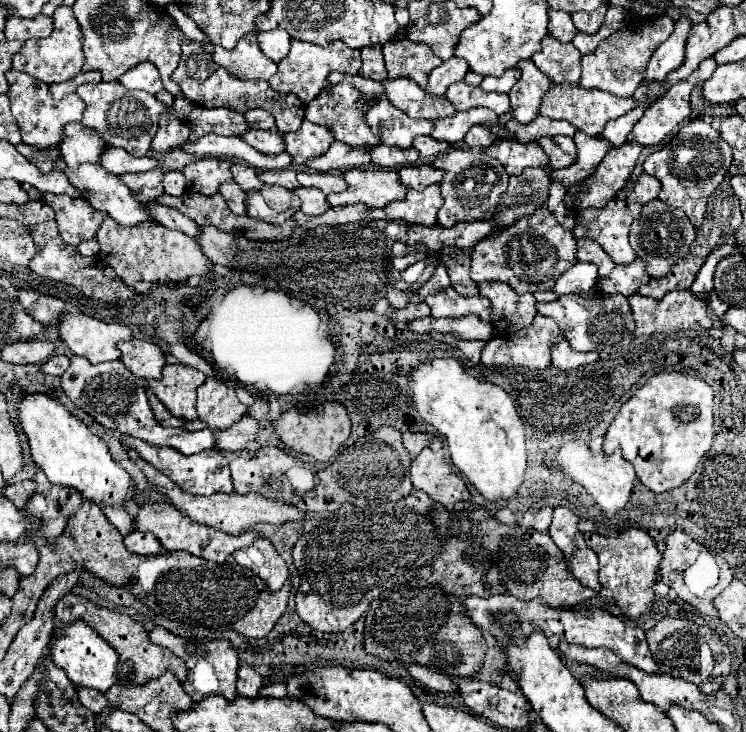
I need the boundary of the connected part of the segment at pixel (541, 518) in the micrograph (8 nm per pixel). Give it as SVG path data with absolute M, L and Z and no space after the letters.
M543 508L543 510L539 510L537 516L535 516L535 524L533 524L533 528L539 530L539 532L547 532L547 528L549 528L549 524L551 524L551 514L553 514L551 508Z

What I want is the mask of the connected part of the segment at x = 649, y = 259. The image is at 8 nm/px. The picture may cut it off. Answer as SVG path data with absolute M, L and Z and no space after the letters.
M651 200L649 204L645 204L639 218L631 224L629 232L631 248L641 260L645 260L651 278L663 278L671 270L671 266L689 252L689 246L693 244L695 238L697 232L687 220L687 216L677 208L663 204L661 200Z

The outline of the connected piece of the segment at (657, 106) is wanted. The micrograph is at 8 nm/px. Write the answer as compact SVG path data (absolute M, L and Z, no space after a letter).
M707 58L699 64L699 68L685 80L679 80L669 88L669 92L655 100L645 114L635 122L629 140L635 140L643 146L657 146L673 128L679 126L681 120L689 116L689 94L691 88L703 84L711 72L717 68L713 58Z

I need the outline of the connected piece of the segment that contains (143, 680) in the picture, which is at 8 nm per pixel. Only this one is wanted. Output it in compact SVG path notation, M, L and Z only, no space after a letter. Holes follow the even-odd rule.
M67 594L63 596L59 602L57 602L57 618L63 622L63 624L73 624L75 620L85 620L103 640L107 640L119 654L119 674L117 674L117 682L123 682L123 684L147 684L149 680L153 678L159 678L165 670L173 670L175 676L185 682L187 680L187 666L181 658L177 658L175 654L171 654L167 648L161 648L161 646L155 646L147 640L147 630L135 622L133 618L129 618L127 614L119 614L119 612L111 612L107 608L99 608L99 606L93 606L91 602L85 602L83 598L75 596L75 594ZM71 604L81 604L77 610L79 614L73 616L71 614Z

